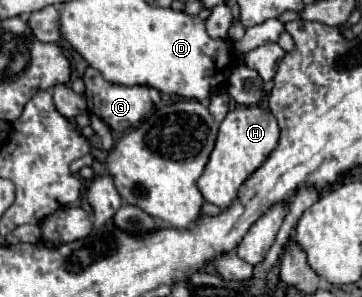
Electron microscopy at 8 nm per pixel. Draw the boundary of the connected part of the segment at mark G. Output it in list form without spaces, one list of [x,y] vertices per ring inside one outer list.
[[[88,67],[84,71],[84,83],[86,83],[86,101],[88,101],[88,111],[98,115],[112,131],[126,131],[141,122],[142,117],[161,101],[161,94],[153,87],[147,85],[134,85],[134,87],[124,87],[114,83],[108,83],[94,67]]]

